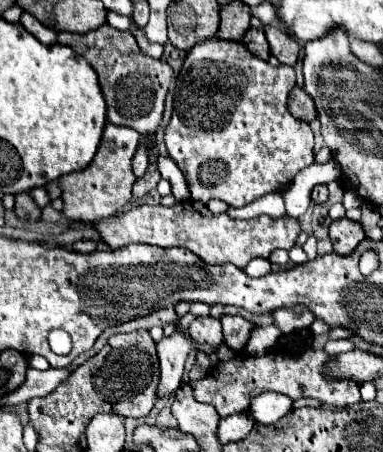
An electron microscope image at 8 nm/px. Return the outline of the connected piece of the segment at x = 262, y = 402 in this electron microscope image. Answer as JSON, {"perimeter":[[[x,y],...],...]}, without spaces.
{"perimeter":[[[263,393],[263,395],[257,395],[257,399],[253,399],[251,415],[257,423],[271,425],[271,423],[279,421],[285,413],[291,411],[291,403],[293,401],[287,395]]]}

